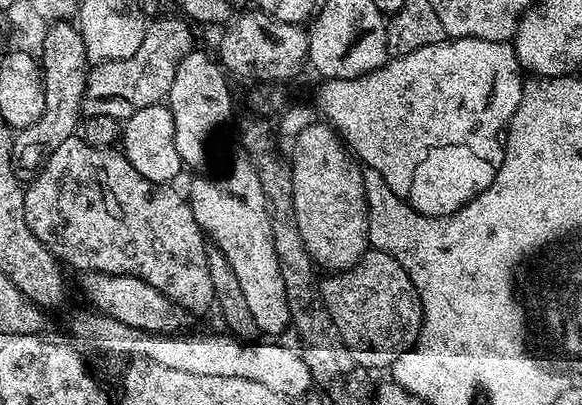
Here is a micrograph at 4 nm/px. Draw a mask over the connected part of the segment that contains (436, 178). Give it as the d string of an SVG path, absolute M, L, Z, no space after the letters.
M439 146L428 151L427 157L414 166L411 186L404 196L407 209L419 209L425 215L433 217L431 221L449 220L453 215L461 215L461 207L467 207L471 203L477 203L482 195L487 195L489 189L495 186L495 181L499 177L497 167L487 161L486 156L480 156L467 146Z

